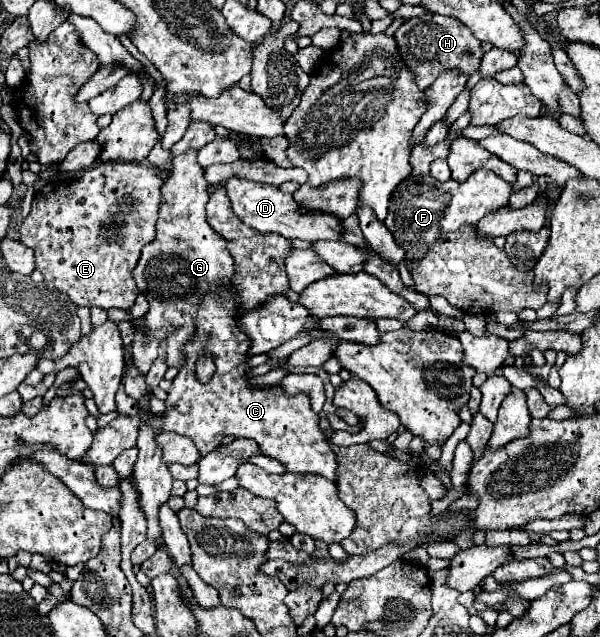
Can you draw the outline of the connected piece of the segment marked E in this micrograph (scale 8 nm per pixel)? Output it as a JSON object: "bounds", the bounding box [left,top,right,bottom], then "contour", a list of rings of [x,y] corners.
{"bounds":[19,163,163,313],"contour":[[[97,163],[67,181],[43,185],[33,199],[31,215],[23,221],[19,241],[35,251],[37,269],[49,283],[65,291],[77,305],[123,309],[131,313],[139,295],[133,269],[143,245],[155,239],[155,223],[161,205],[163,177],[153,165],[145,163]]]}

